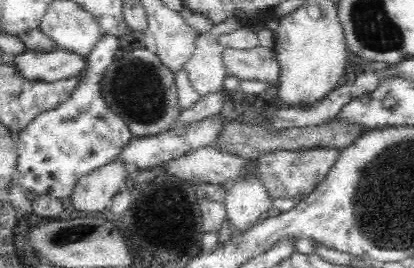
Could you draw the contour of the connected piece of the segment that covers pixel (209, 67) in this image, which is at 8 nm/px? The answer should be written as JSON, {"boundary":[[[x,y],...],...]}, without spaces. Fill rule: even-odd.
{"boundary":[[[228,19],[220,25],[213,25],[210,30],[197,37],[195,50],[183,68],[191,87],[200,97],[223,87],[225,73],[220,63],[222,46],[216,41],[216,37],[239,28],[242,25],[236,19]]]}

